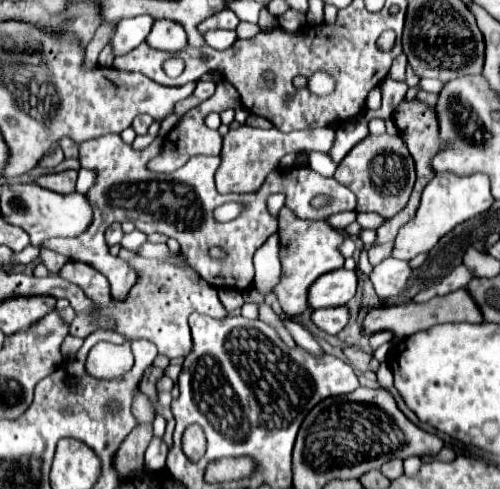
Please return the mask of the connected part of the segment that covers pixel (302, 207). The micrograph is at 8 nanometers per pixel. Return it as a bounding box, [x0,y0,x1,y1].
[42,134,356,301]

